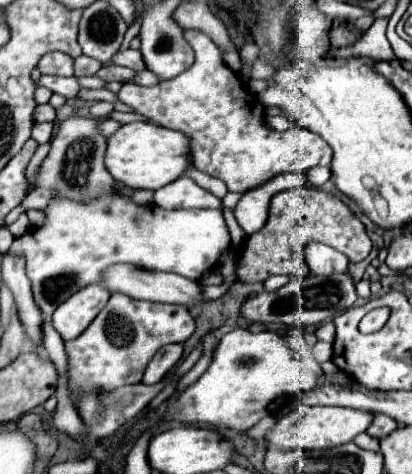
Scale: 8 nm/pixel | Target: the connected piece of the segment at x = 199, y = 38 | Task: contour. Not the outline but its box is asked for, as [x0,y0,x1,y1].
[119,30,333,192]

